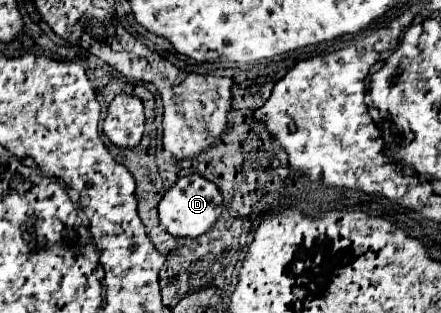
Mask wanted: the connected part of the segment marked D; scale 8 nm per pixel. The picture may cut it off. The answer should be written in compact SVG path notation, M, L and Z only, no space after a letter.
M199 174L185 176L177 180L159 202L159 224L167 230L167 234L177 238L199 238L203 236L221 216L223 212L223 196L219 188L205 180Z

